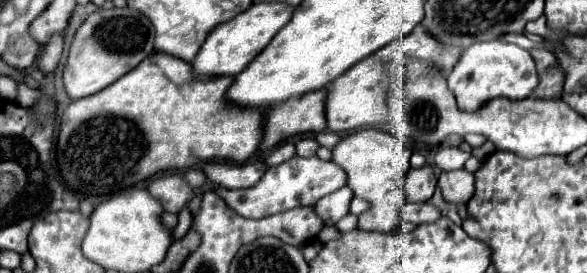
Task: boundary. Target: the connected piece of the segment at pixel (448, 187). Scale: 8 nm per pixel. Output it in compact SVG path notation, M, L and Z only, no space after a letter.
M464 169L446 171L438 179L438 189L442 191L444 201L468 203L468 199L474 193L474 175Z

